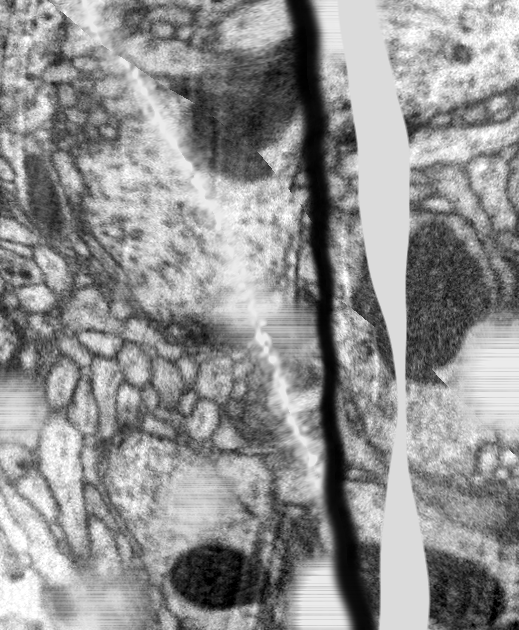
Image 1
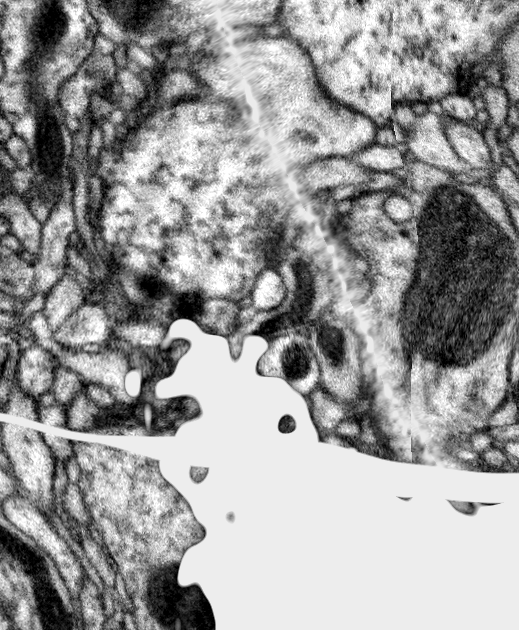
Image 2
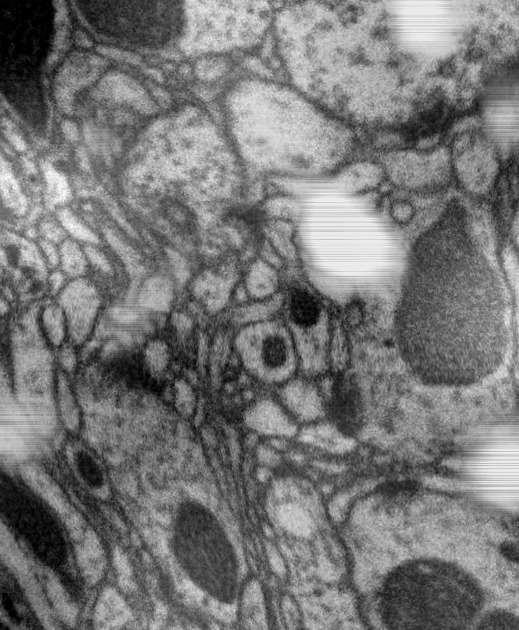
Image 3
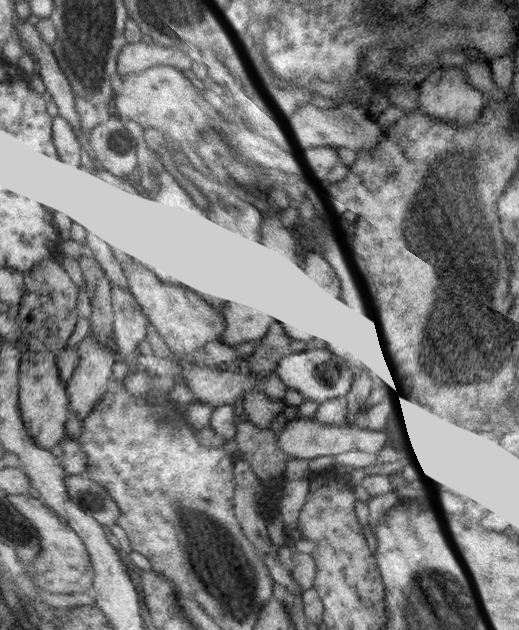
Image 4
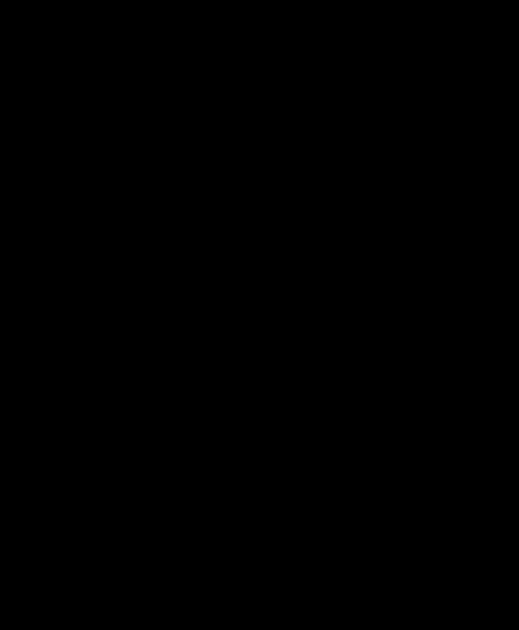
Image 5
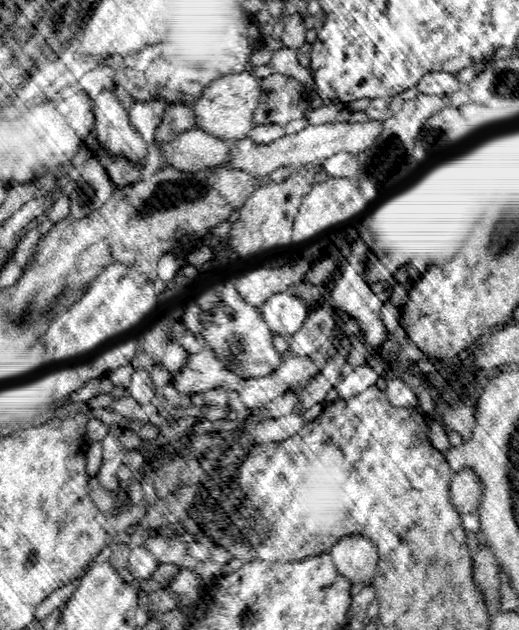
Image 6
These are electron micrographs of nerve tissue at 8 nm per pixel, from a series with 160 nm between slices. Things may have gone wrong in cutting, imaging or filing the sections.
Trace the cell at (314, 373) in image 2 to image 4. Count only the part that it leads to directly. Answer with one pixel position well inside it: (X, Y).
(322, 377)

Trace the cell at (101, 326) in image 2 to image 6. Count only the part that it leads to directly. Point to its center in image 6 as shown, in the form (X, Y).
(195, 150)

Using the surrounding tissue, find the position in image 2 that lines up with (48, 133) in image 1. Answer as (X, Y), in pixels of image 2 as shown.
(63, 117)

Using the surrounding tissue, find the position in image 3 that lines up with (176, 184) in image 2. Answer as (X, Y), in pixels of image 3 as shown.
(169, 171)

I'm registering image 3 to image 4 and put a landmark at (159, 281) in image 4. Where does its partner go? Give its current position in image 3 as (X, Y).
(142, 237)

